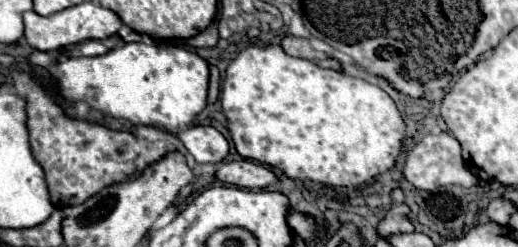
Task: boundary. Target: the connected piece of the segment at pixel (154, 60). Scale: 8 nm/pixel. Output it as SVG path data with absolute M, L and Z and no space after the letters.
M125 43L123 47L111 49L99 57L71 57L63 63L57 63L57 83L65 99L87 101L93 109L109 113L113 117L129 119L135 125L163 125L169 133L177 135L197 163L219 163L229 153L229 141L215 127L195 127L193 117L197 111L203 111L207 103L207 83L209 67L207 61L186 48L171 44Z

